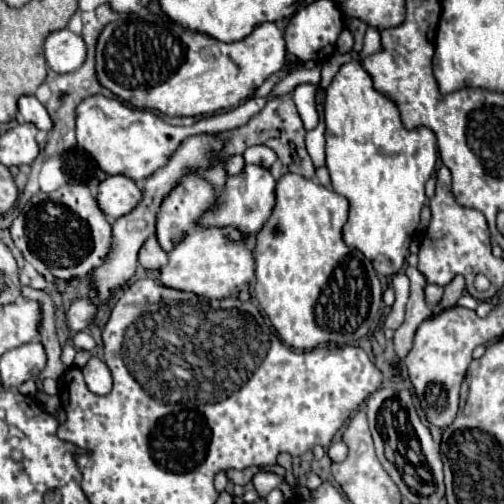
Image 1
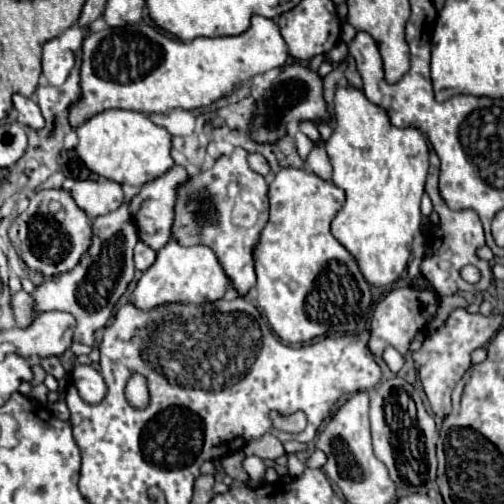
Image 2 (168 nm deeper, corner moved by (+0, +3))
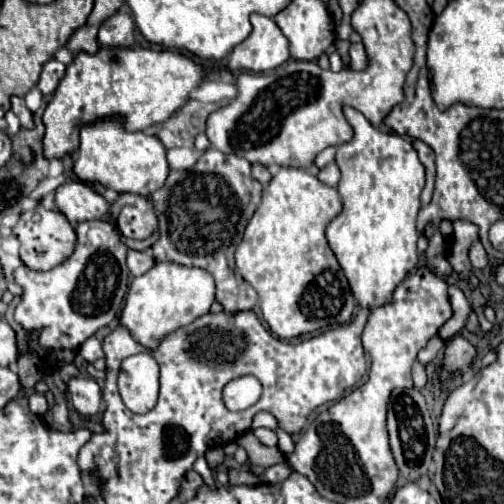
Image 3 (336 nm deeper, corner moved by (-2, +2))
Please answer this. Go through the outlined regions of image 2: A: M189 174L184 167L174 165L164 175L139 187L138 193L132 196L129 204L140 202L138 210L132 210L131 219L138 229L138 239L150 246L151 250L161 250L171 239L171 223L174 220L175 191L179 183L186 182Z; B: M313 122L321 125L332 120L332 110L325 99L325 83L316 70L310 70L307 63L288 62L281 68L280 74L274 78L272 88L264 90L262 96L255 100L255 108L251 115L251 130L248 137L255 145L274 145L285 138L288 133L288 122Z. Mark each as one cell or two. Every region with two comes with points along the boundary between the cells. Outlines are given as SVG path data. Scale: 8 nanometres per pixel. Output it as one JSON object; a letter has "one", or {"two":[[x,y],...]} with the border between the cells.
{"A":"one","B":"one"}

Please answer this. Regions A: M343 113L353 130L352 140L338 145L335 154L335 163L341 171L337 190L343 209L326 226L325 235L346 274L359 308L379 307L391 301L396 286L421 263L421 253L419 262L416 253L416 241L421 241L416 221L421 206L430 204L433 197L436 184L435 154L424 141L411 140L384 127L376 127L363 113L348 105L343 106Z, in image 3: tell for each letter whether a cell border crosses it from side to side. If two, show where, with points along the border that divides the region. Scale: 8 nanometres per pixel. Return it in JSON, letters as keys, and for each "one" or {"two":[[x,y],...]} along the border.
{"A":{"two":[[411,140],[417,157],[424,167],[424,186],[420,194],[420,203],[422,205]]}}

